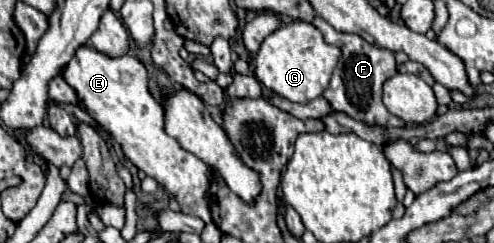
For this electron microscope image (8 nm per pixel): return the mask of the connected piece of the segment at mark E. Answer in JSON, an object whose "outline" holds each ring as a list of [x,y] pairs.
{"outline":[[[89,44],[77,48],[61,78],[77,92],[79,106],[113,136],[125,154],[139,170],[153,176],[167,192],[177,196],[181,212],[201,218],[211,224],[205,194],[209,188],[209,170],[203,160],[181,148],[181,144],[163,130],[163,106],[147,88],[147,70],[135,56],[109,58]]]}

